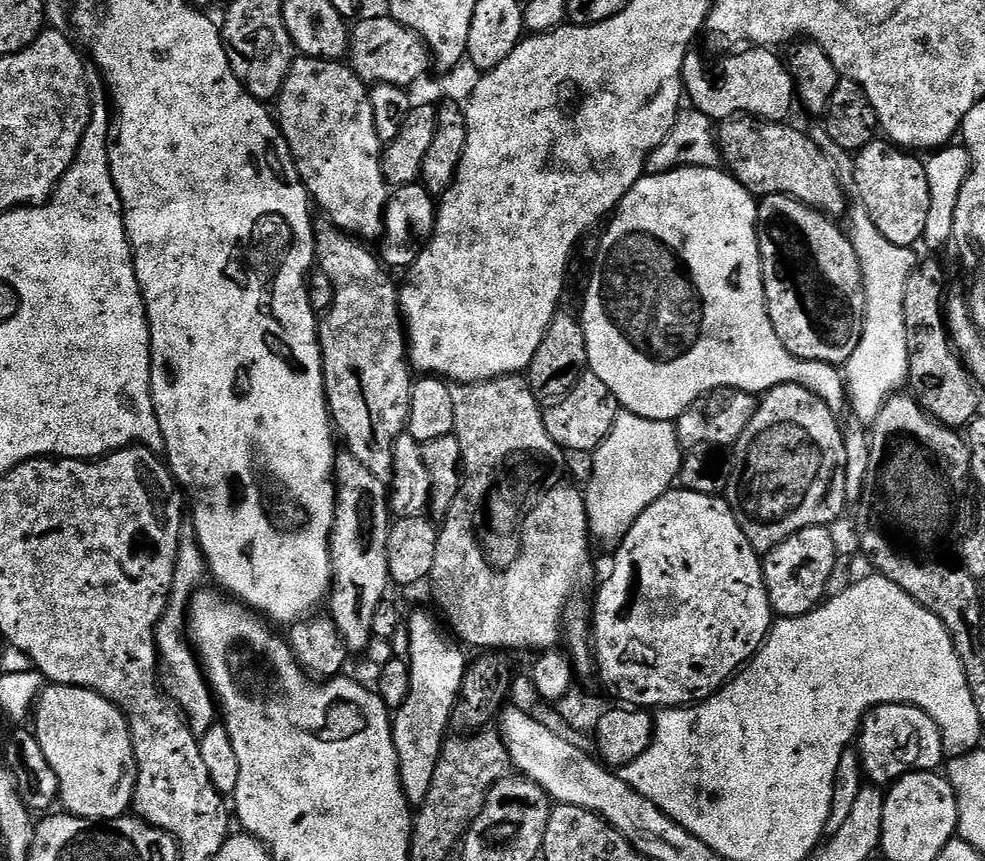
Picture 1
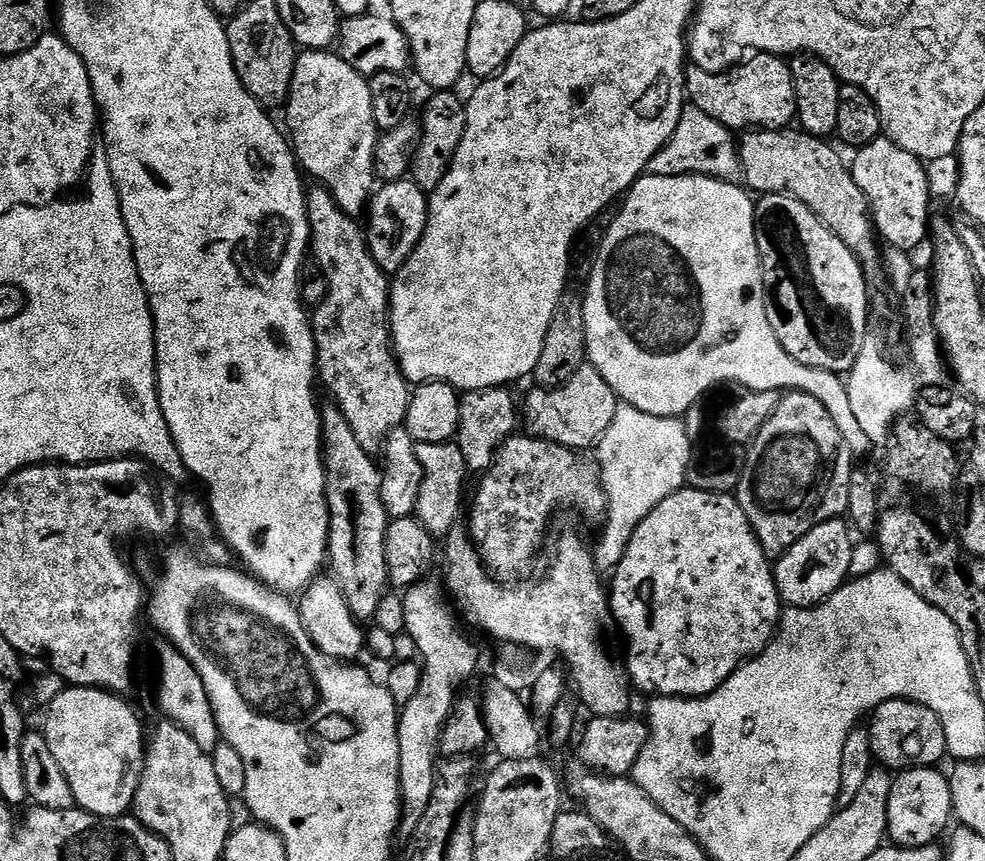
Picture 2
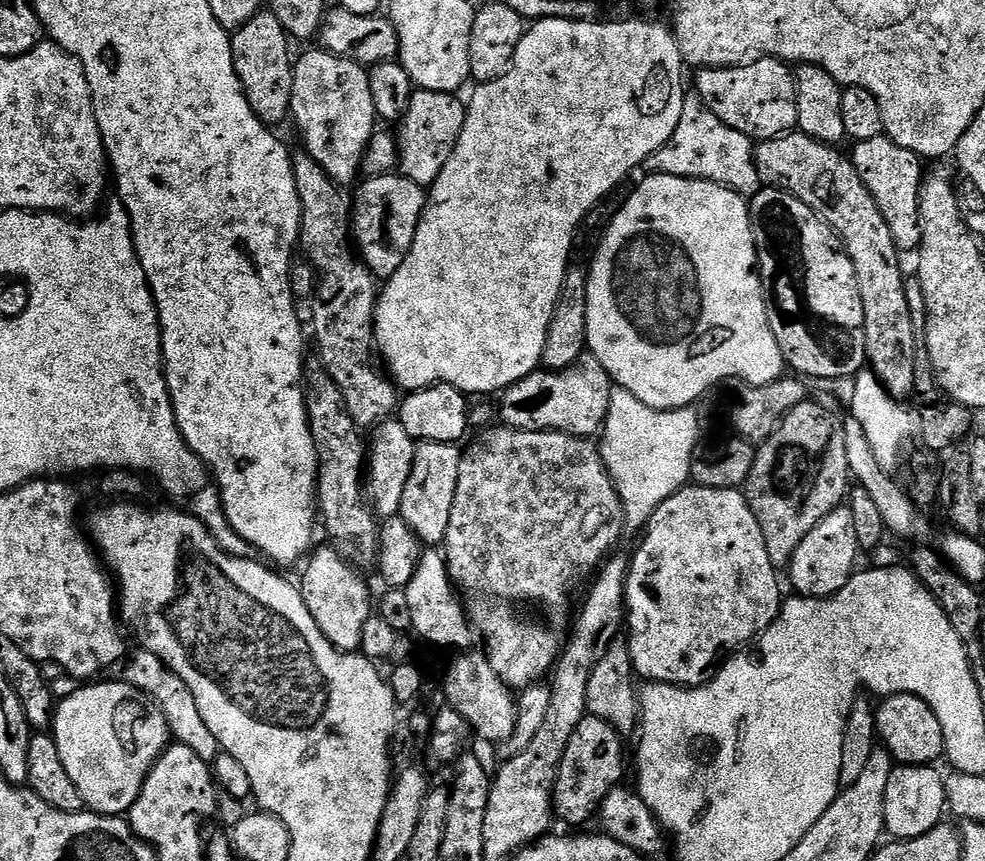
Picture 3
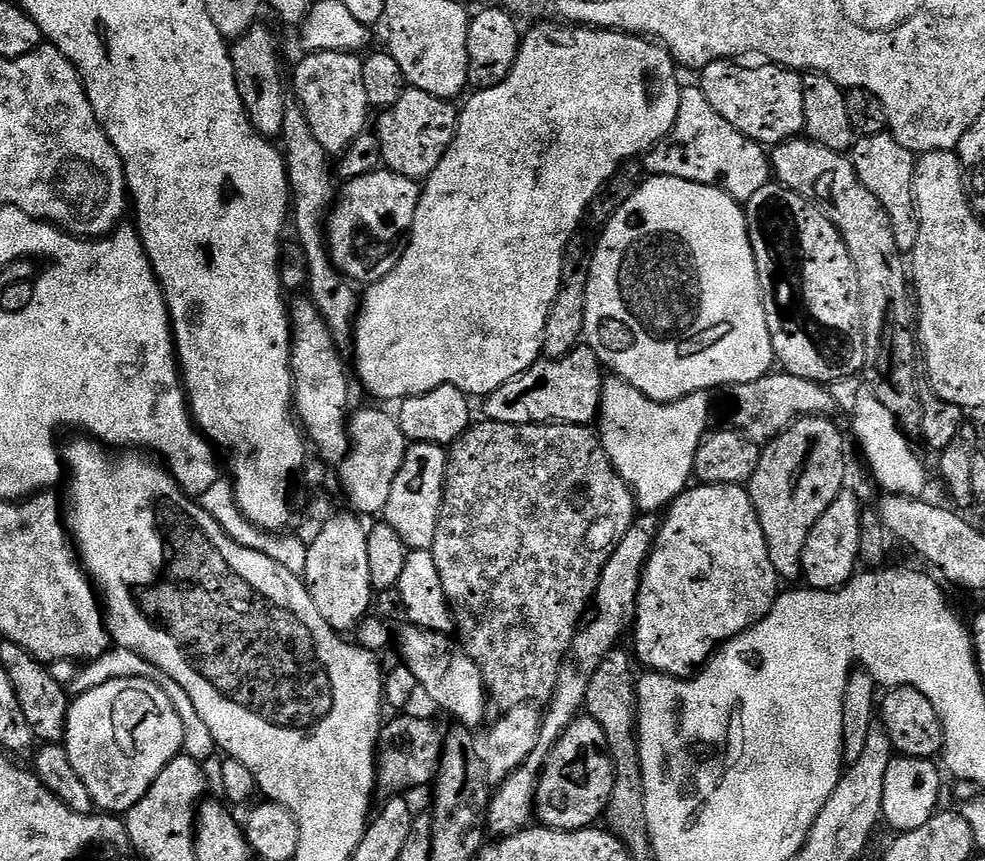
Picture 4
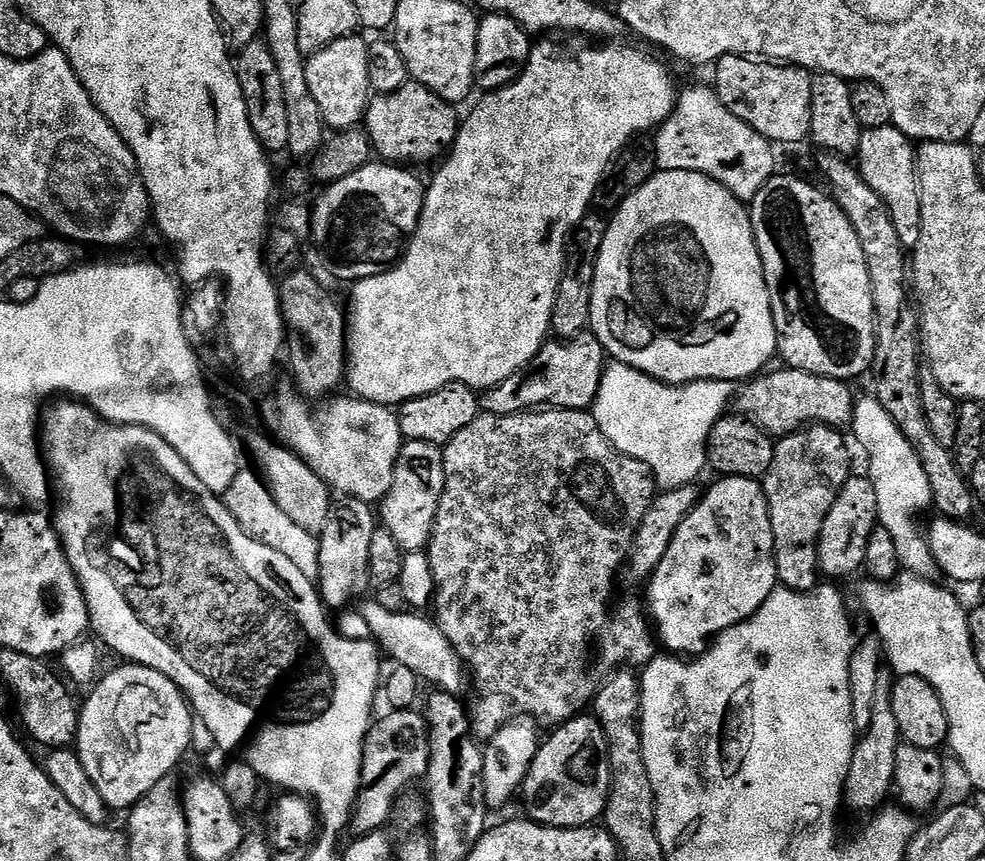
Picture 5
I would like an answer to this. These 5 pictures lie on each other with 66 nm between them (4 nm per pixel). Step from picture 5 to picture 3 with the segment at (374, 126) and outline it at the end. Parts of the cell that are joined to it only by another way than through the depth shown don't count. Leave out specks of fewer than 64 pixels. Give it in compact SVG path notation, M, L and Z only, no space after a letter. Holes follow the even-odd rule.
M423 90L413 91L410 98L410 106L398 121L400 132L395 133L396 146L400 149L400 163L398 165L399 175L421 186L430 186L442 174L442 166L450 162L450 154L462 134L464 125L464 113L466 104L459 95L450 92L425 92Z

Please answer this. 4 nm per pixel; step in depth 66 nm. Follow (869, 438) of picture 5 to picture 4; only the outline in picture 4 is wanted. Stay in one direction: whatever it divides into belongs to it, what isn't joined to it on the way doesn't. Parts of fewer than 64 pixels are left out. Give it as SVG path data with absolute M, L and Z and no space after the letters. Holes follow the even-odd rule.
M864 390L856 396L852 410L852 428L862 452L872 470L877 484L887 495L921 497L926 488L926 472L923 464L910 446L909 437L903 428L871 390Z

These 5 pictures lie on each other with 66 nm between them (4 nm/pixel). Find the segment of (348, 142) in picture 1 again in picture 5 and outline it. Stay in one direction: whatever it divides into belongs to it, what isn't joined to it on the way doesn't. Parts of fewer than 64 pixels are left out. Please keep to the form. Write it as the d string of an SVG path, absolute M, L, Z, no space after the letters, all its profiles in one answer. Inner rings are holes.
M353 34L343 36L341 40L335 40L330 46L320 48L317 52L313 52L307 57L304 66L306 70L306 86L310 88L310 94L314 96L314 102L318 104L318 110L329 129L354 128L364 119L364 112L368 108L370 99L370 78L366 74L368 45L369 41L367 39L363 40L360 34Z

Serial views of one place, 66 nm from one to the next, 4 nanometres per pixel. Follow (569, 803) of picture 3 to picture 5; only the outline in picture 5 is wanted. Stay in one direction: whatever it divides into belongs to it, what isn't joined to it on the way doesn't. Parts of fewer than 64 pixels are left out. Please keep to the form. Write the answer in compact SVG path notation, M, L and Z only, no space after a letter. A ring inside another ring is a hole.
M577 714L565 724L559 725L541 743L538 754L524 779L522 800L527 819L547 828L586 828L595 825L603 817L610 794L612 767L608 761L606 738L602 726L592 714Z

